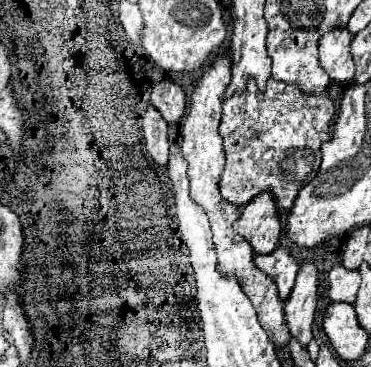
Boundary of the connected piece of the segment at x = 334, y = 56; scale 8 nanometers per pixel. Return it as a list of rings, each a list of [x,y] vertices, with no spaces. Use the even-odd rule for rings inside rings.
[[[332,29],[320,39],[320,65],[334,85],[348,85],[354,79],[350,43],[352,33],[348,29]]]

